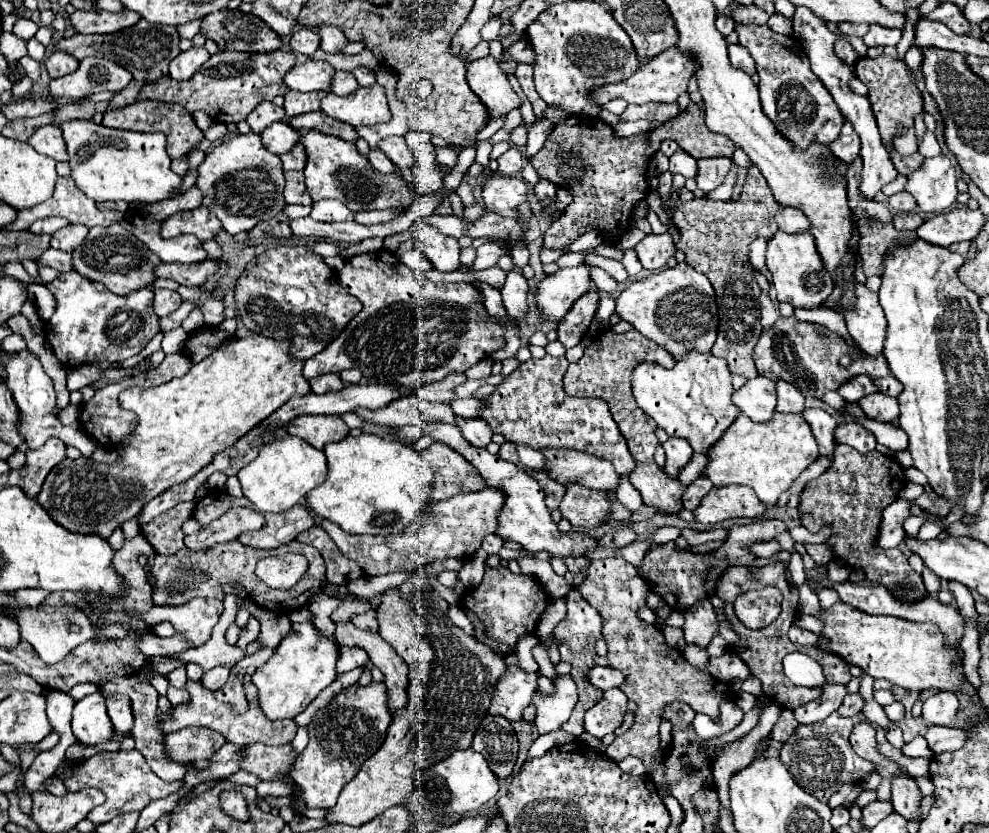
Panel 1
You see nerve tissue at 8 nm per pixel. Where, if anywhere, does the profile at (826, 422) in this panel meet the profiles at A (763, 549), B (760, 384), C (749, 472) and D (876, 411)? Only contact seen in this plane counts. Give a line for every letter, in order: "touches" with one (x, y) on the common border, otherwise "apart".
A: apart
B: apart
C: touches (812, 433)
D: apart

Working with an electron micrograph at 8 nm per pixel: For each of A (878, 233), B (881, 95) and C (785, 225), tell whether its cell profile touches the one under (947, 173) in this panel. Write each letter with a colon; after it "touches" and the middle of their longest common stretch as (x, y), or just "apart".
A: apart
B: touches (917, 168)
C: apart

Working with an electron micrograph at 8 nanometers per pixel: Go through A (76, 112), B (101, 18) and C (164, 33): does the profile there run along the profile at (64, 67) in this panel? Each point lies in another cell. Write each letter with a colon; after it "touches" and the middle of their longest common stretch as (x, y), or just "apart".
A: apart
B: apart
C: touches (68, 53)

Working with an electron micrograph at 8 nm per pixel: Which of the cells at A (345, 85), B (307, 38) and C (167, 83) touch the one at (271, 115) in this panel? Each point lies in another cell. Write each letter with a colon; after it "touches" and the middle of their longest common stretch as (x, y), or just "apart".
A: apart
B: apart
C: touches (257, 106)

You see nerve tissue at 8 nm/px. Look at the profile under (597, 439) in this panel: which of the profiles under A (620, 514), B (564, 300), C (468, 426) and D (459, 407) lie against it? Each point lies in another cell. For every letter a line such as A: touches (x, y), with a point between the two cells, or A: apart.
A: apart
B: apart
C: touches (488, 424)
D: touches (484, 407)

